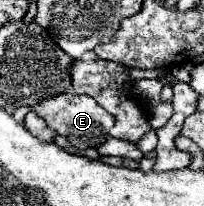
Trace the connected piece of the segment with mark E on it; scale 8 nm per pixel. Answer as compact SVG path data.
M62 93L58 97L42 99L36 105L32 105L32 111L38 117L42 117L58 135L62 135L70 143L74 143L74 147L78 147L78 149L102 145L108 139L108 131L112 129L112 123L114 123L114 117L106 109L96 105L96 101L92 97L76 95L76 93Z

